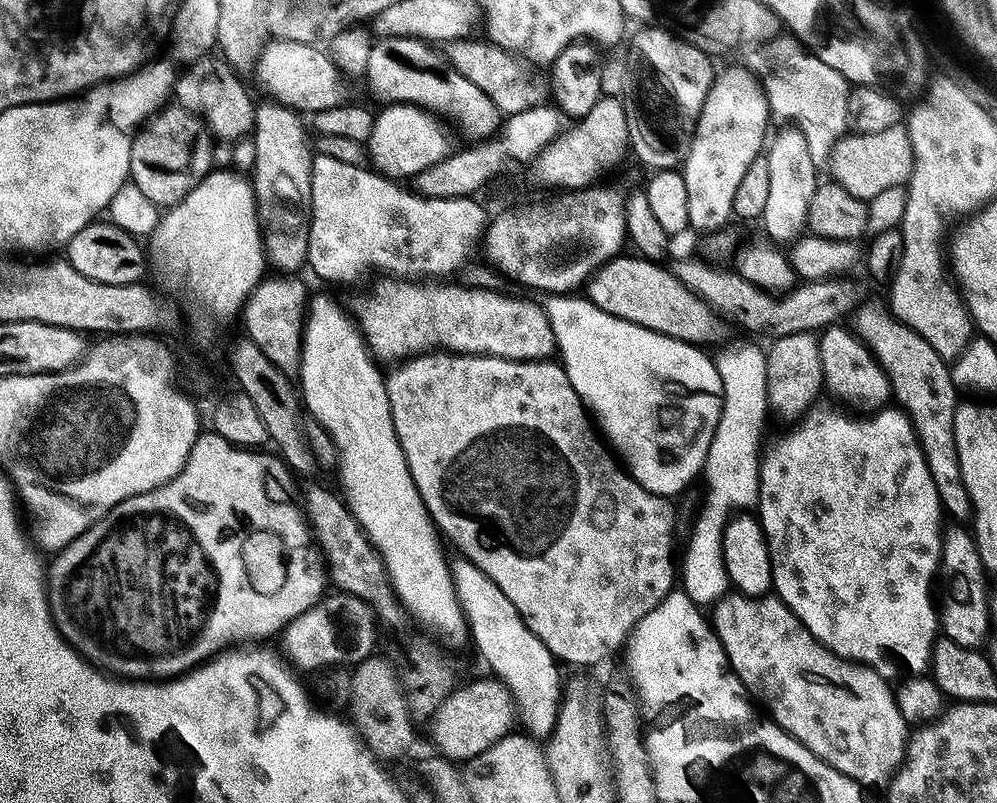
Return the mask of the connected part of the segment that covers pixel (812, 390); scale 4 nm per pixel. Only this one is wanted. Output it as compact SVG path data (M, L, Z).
M815 331L786 334L767 345L766 382L768 383L768 407L784 420L796 422L817 403L816 395L824 388L820 341Z

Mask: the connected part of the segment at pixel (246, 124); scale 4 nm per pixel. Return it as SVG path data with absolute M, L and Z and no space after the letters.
M205 54L193 59L185 68L188 69L185 72L183 69L176 77L175 103L196 113L207 124L213 137L221 141L235 142L247 137L256 122L256 104L248 97L248 92L240 81L243 79L237 75L232 65L219 55Z

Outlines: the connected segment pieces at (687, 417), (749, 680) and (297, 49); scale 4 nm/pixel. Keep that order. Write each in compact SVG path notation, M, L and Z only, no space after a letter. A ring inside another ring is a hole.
M552 294L547 297L548 301L543 301L542 307L548 315L548 320L552 324L552 333L556 335L556 346L559 359L562 361L566 374L574 386L574 390L580 396L580 401L589 413L594 417L603 439L610 445L611 451L622 461L623 467L635 478L646 490L650 490L659 496L676 498L676 495L691 482L699 477L704 470L706 454L709 453L710 442L717 432L718 422L721 420L722 406L724 405L724 391L722 390L721 375L718 374L715 361L708 358L703 347L695 344L687 344L681 340L675 340L669 336L664 336L660 332L655 332L649 328L638 326L634 322L626 322L622 318L614 318L606 314L598 306L594 306L592 301L581 298L576 294Z
M725 594L711 605L710 623L712 631L715 632L720 644L724 647L724 658L728 661L730 671L737 676L741 684L744 685L745 693L761 709L765 708L769 712L767 715L770 717L771 723L776 724L784 732L790 733L795 740L802 746L806 746L806 750L810 750L820 760L826 761L831 768L836 768L842 775L850 780L856 781L861 786L867 784L880 784L892 779L897 768L900 767L901 761L904 760L904 750L908 746L908 737L910 735L910 724L902 718L902 714L896 705L896 698L891 687L887 688L884 685L884 680L879 671L875 668L867 667L863 664L857 664L851 660L842 660L836 656L826 646L822 646L818 641L804 629L802 624L798 622L796 615L781 602L779 596L775 594Z
M272 38L261 48L254 61L254 72L255 68L256 80L268 95L265 97L301 114L315 114L345 103L345 77L340 75L331 55L323 47Z

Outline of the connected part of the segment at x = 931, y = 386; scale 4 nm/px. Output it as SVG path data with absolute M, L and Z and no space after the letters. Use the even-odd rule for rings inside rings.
M865 299L857 304L850 316L850 327L857 338L876 355L876 361L888 375L895 403L907 412L908 419L922 446L922 454L928 463L934 486L938 486L940 503L953 521L968 522L972 518L972 503L966 494L966 482L962 480L962 466L958 464L958 446L954 438L954 414L958 403L958 389L952 380L949 361L944 360L912 328L896 319L883 303Z

